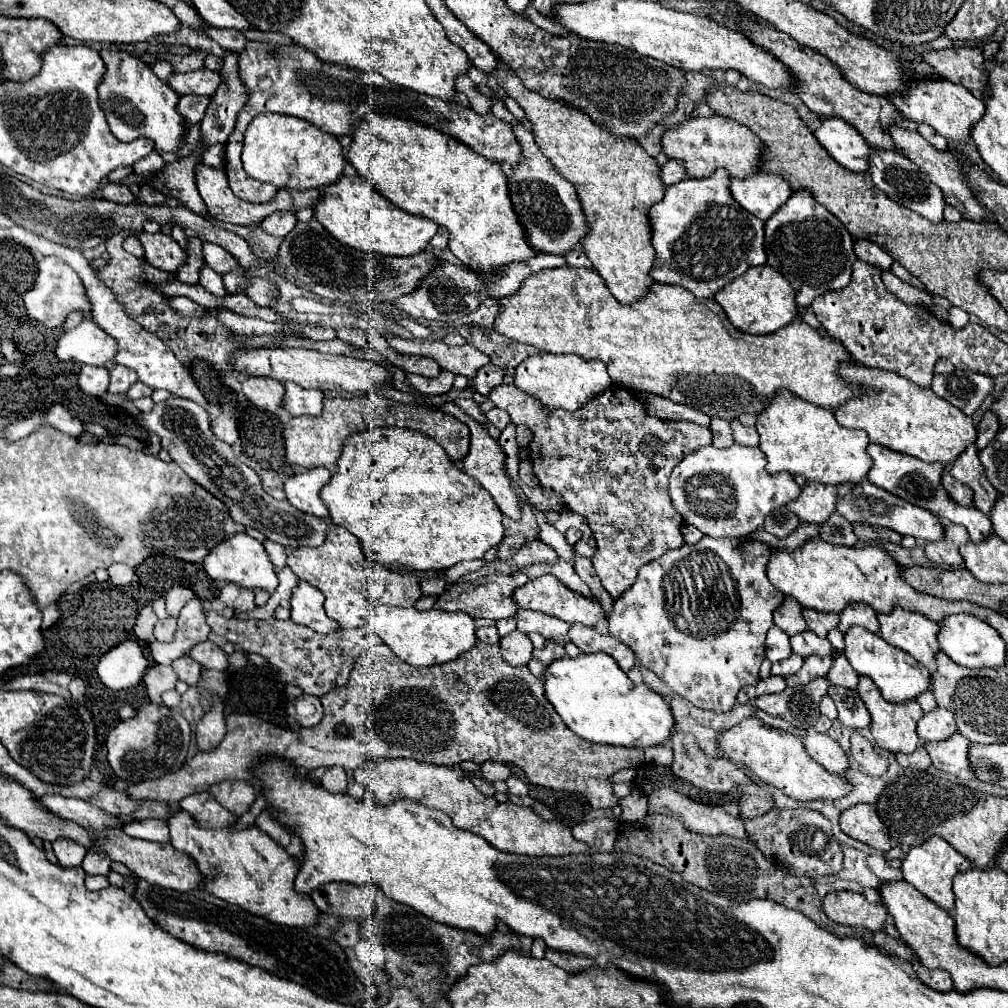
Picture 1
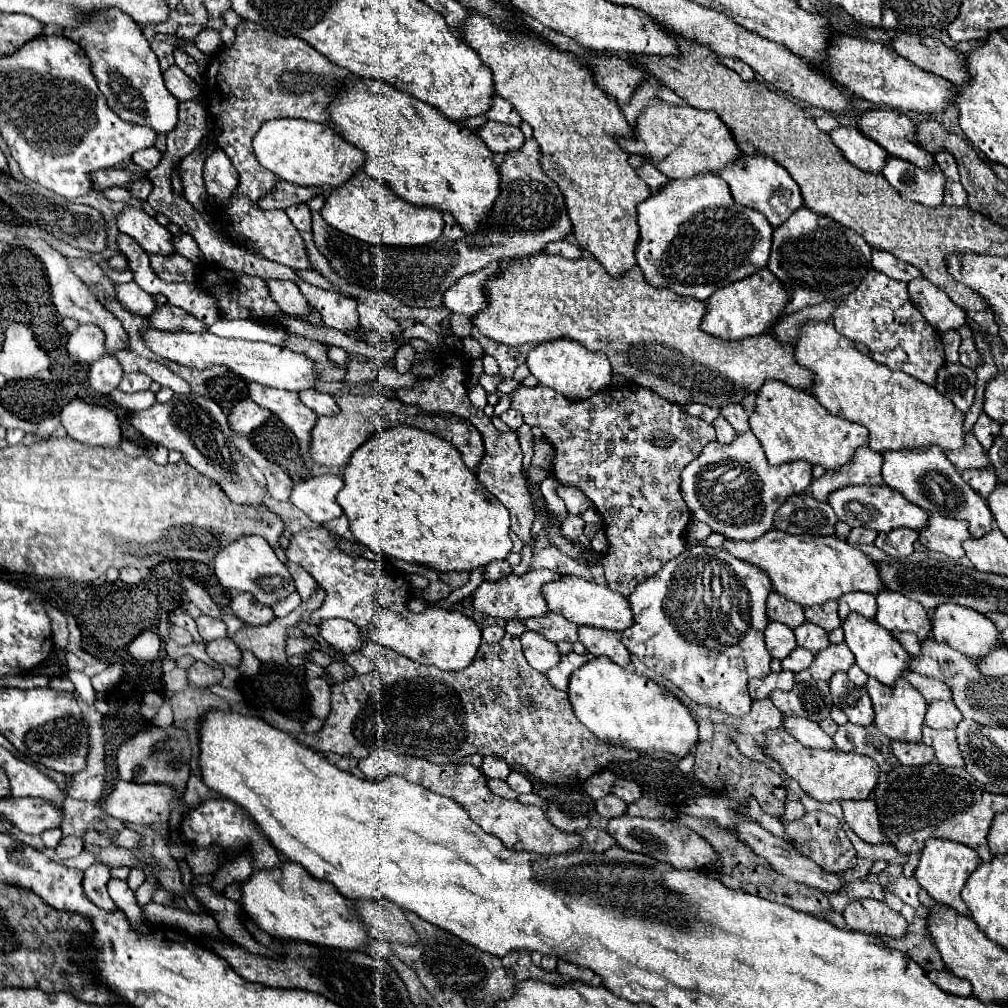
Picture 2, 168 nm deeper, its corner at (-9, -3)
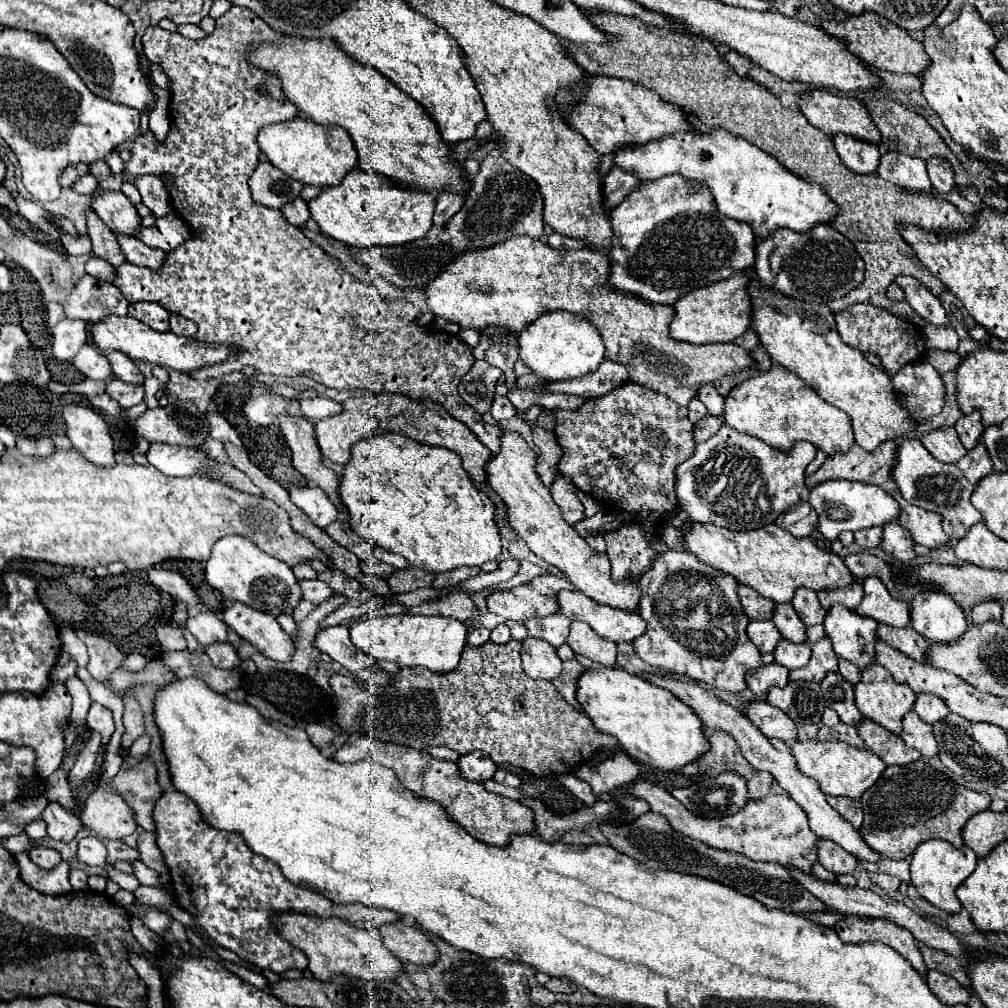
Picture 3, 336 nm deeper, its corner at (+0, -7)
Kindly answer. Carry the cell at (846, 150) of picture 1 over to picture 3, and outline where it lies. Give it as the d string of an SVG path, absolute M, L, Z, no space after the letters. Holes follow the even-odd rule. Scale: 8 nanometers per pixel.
M846 134L834 136L836 152L840 154L842 162L856 174L872 174L880 164L880 152L876 144L866 144L862 140L850 138Z

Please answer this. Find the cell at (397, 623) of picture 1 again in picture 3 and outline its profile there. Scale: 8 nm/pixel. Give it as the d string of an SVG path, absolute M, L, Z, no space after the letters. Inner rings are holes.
M402 614L402 616L380 616L356 622L350 626L352 642L370 654L374 660L388 660L404 666L422 666L432 672L444 674L452 672L460 664L462 650L466 646L468 630L456 618L444 616L416 616L416 614Z

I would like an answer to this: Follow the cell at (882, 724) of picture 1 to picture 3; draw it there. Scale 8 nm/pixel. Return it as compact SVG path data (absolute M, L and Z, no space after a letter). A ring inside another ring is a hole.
M872 664L870 668L866 668L862 672L860 682L854 686L854 694L856 694L856 706L862 712L864 718L880 724L882 728L890 730L892 734L900 736L900 728L902 728L902 718L904 714L908 714L914 706L916 694L912 692L912 688L908 688L906 684L898 684L892 674L882 668L880 664Z

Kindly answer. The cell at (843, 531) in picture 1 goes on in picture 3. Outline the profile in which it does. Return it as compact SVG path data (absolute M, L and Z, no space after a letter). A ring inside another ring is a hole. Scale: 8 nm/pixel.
M866 528L854 534L854 542L862 548L876 548L882 540L882 528Z

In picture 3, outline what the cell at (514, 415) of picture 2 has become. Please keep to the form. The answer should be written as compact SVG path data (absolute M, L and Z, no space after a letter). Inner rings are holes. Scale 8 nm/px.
M496 396L494 398L494 404L490 408L490 414L494 416L496 422L502 422L502 420L512 418L516 414L516 408L512 406L512 402L506 396Z

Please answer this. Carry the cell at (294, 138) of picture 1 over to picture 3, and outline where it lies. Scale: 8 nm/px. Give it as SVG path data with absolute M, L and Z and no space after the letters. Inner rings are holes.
M294 118L290 122L278 122L270 126L262 126L258 132L258 148L262 156L280 168L286 176L300 180L302 184L312 184L318 188L336 186L342 178L356 166L358 154L354 152L354 142L342 128L326 128L306 120Z

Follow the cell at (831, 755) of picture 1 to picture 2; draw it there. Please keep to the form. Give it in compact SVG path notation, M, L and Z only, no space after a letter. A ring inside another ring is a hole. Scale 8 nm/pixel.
M783 716L783 728L807 748L835 748L831 736L827 736L817 722L797 716Z

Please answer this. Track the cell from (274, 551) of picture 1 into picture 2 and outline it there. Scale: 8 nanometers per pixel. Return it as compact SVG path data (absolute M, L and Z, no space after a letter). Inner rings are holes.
M289 562L287 568L289 568L289 572L291 572L293 580L295 580L295 586L297 586L297 592L301 594L301 598L307 600L309 596L313 596L315 594L315 588L319 588L317 580L307 570L303 570L301 566L297 566L293 562Z

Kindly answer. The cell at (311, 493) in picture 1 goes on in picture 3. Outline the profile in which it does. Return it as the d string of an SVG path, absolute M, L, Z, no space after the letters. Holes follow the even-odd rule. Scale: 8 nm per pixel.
M304 486L304 488L292 488L290 500L296 504L318 528L326 528L330 522L334 522L338 510L330 502L328 494L322 488Z

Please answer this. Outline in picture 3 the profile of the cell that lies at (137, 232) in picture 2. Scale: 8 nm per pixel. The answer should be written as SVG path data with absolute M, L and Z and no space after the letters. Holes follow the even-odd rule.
M98 192L94 196L92 208L112 232L138 238L142 218L122 192Z

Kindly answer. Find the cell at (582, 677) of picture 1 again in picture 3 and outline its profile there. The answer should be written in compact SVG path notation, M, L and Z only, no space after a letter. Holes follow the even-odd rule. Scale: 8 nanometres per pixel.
M590 668L576 682L576 700L594 728L616 736L626 754L660 770L682 768L708 750L702 722L672 692L620 668Z

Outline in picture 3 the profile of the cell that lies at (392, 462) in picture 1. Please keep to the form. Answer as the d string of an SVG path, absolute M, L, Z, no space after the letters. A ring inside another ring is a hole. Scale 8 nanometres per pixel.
M380 434L352 446L350 462L338 486L340 500L348 510L348 528L372 546L404 556L410 566L440 574L458 566L482 566L502 552L500 530L494 520L496 506L480 492L460 464L460 456L440 446L428 446L400 434Z

